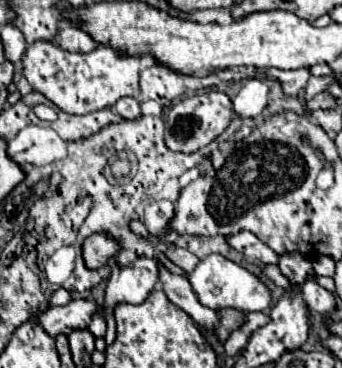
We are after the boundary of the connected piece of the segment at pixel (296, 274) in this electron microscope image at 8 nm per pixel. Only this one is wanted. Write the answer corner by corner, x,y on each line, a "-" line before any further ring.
292,252
292,254
282,254
280,256
278,268
282,270
282,274
286,278
292,278
292,282
304,282
310,268
312,268
312,262
304,254

